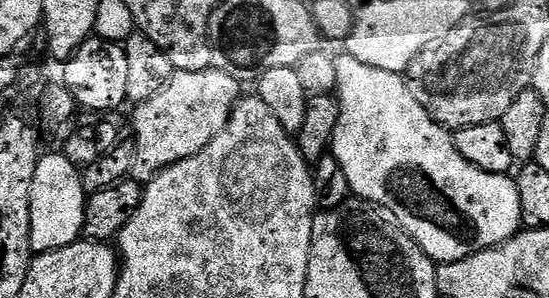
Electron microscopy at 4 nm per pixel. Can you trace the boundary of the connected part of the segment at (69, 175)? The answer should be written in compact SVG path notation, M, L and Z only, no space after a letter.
M61 152L56 154L42 153L37 159L35 176L31 184L31 232L29 233L29 249L34 255L46 254L48 250L58 250L78 241L85 228L86 192L81 183L81 170Z

